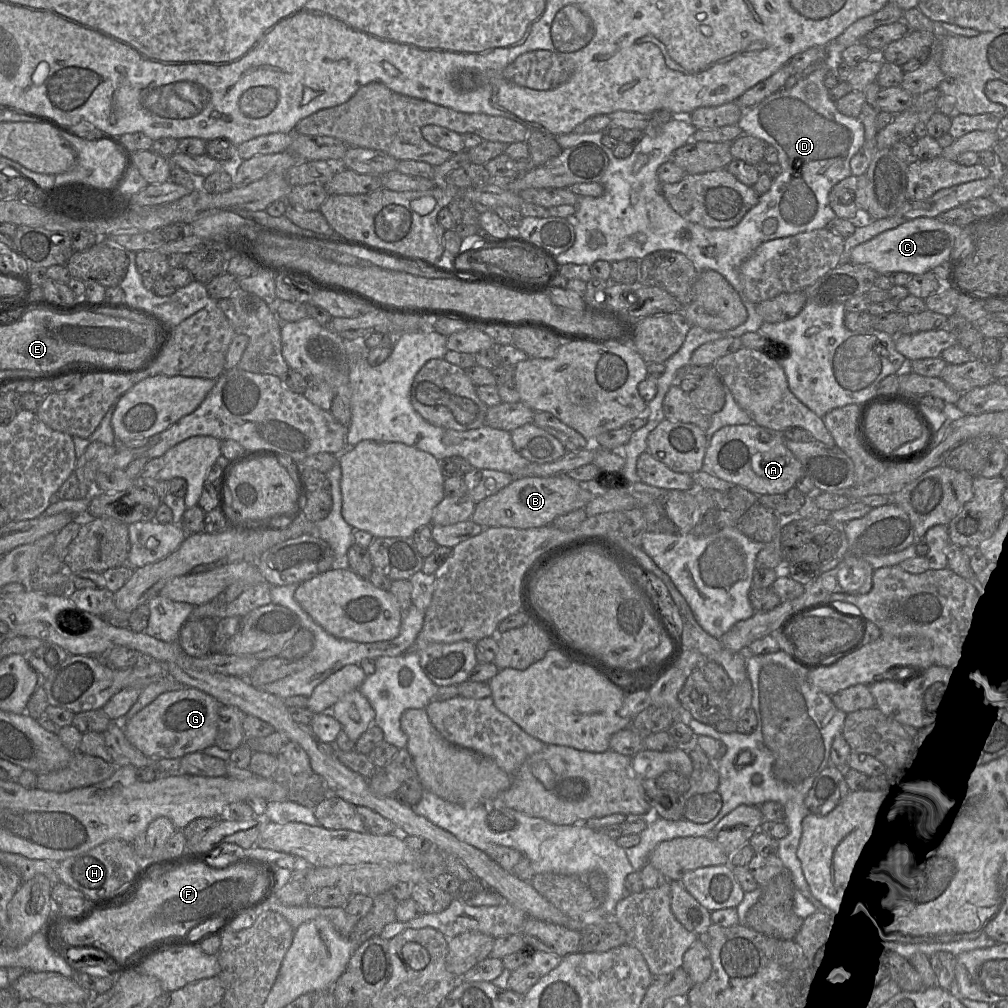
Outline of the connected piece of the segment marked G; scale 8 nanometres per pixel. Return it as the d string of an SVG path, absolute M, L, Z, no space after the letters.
M192 687L160 694L123 724L127 740L146 757L180 759L215 744L221 703Z

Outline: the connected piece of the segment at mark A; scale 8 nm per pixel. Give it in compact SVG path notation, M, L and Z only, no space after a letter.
M756 424L730 425L716 431L705 452L702 470L724 481L742 486L757 496L781 494L795 486L796 481L804 476L804 468L794 454L786 447L782 433L774 434L769 442L757 439L761 426Z

